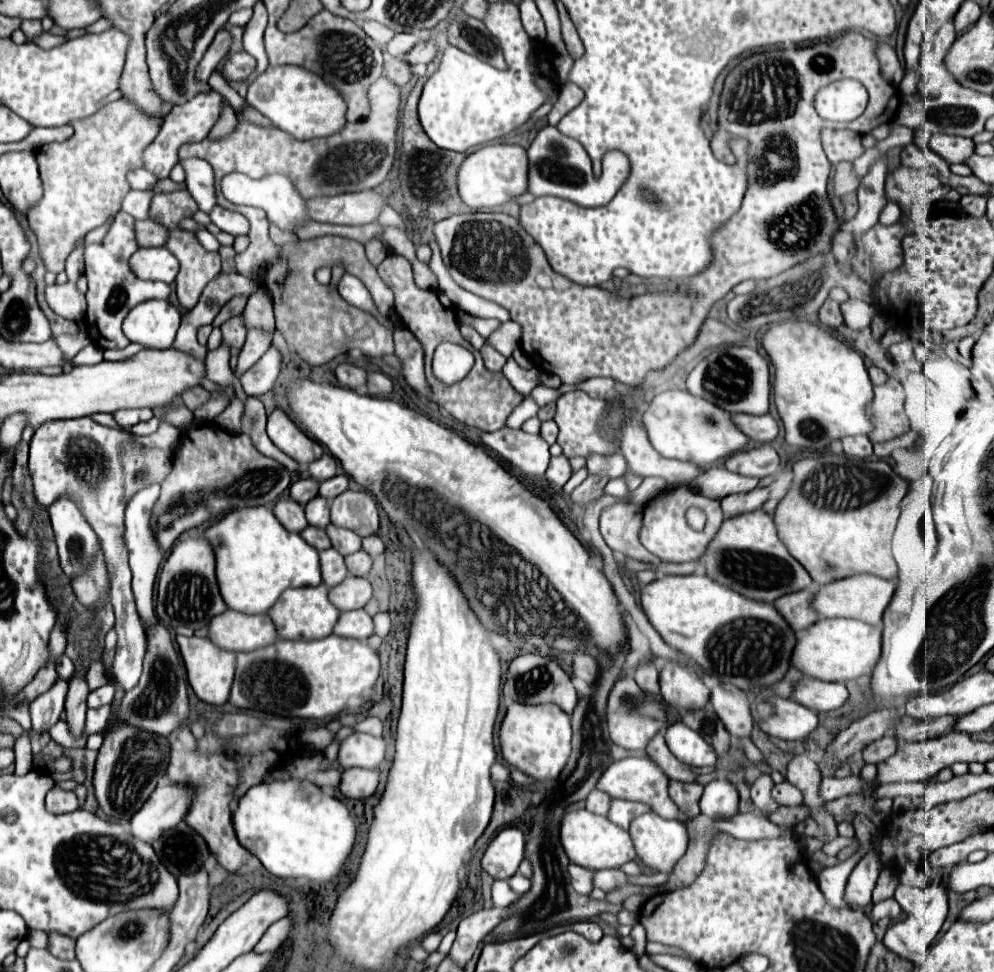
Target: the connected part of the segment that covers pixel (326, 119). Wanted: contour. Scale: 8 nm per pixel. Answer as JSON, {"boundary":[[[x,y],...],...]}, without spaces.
{"boundary":[[[269,66],[251,86],[249,92],[245,96],[245,100],[263,116],[267,116],[271,120],[273,126],[277,126],[279,130],[285,130],[287,134],[295,136],[295,138],[321,138],[321,136],[331,136],[335,132],[339,132],[345,126],[345,110],[347,104],[345,100],[339,96],[339,92],[335,88],[331,88],[329,84],[325,84],[319,76],[315,76],[313,72],[301,68],[301,66]]]}

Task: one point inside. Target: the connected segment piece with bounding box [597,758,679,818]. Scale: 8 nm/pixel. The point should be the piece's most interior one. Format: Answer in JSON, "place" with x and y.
{"place":[639,779]}

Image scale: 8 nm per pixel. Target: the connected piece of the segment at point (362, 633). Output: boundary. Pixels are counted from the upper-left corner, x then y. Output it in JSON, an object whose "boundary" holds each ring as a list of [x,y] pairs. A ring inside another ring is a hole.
{"boundary":[[[351,610],[351,612],[343,612],[339,616],[339,622],[337,622],[333,632],[337,636],[365,640],[373,634],[373,630],[375,630],[373,618],[365,610]]]}

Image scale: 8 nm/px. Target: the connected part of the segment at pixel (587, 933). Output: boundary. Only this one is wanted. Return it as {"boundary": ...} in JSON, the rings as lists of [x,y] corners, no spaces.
{"boundary":[[[583,920],[583,922],[575,922],[575,924],[571,924],[571,930],[583,934],[583,936],[585,936],[587,940],[591,940],[591,942],[597,942],[597,940],[603,936],[601,926],[595,924],[595,922],[589,922],[589,920]]]}

